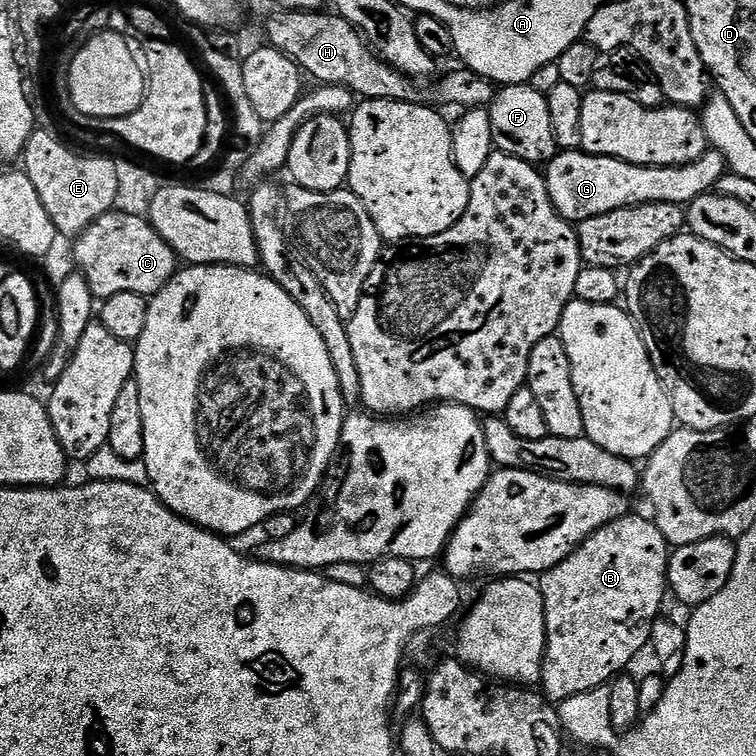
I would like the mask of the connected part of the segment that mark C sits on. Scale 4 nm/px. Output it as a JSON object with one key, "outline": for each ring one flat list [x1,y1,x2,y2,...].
{"outline":[[113,210,102,218,98,218,79,236,75,237,76,244,76,264,79,275,90,286,93,297,97,301,103,302,114,294,142,294,149,298,161,292,165,286,172,281,172,277,178,271,178,257,176,251,164,241,156,231,153,230,151,223,143,215,131,216,128,212]]}

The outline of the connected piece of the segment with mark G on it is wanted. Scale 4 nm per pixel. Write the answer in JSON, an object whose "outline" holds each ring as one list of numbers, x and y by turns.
{"outline":[[583,150,561,151,546,165,548,193,558,210,558,214,569,222,579,222,586,218,594,218,598,214,612,214,614,210,622,210,639,204,678,204,687,206,700,196,707,196,715,189,717,182,726,174,726,165,722,154,715,150,704,152,693,164,674,166,638,166,630,162,622,162,613,156,592,156]]}

